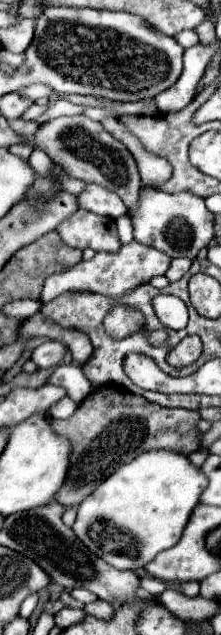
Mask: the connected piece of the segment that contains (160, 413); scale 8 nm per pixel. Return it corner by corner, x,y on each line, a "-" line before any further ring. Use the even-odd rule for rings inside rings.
100,386
84,398
72,418
54,420
52,426
58,434
64,434
72,442
68,480
58,492
56,500
62,506
78,506
88,494
92,494
98,484
102,484
118,466
134,460
146,450
178,450
190,454
200,448
198,430
200,412
184,408
164,408
160,404
148,402
146,398
132,394
120,386

